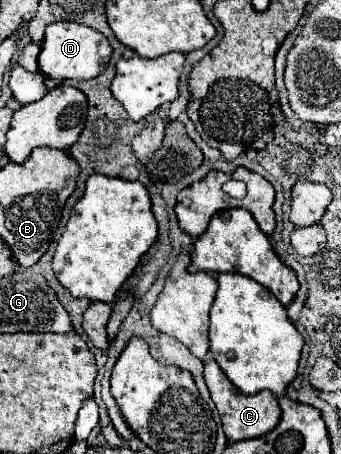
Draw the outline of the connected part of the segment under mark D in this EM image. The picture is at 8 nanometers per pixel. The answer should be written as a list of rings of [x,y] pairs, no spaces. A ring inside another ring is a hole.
[[[57,21],[45,29],[43,51],[39,53],[39,71],[53,79],[93,79],[105,71],[111,55],[113,47],[93,27],[73,21]]]

